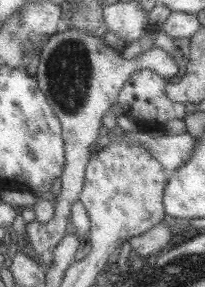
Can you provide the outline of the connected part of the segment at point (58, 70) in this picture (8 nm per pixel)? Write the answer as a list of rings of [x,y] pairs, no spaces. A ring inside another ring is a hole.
[[[69,29],[48,38],[42,45],[37,64],[37,87],[61,123],[65,153],[65,165],[59,177],[60,192],[55,195],[52,219],[44,223],[44,227],[40,227],[40,222],[36,220],[25,225],[28,243],[39,257],[40,265],[46,269],[52,261],[54,248],[67,234],[66,221],[71,217],[72,204],[78,201],[83,186],[85,168],[91,157],[89,147],[98,137],[98,129],[102,125],[100,118],[109,114],[127,77],[142,68],[169,80],[175,80],[181,72],[174,59],[160,49],[153,48],[134,59],[126,60],[120,53],[110,50],[102,39]]]

